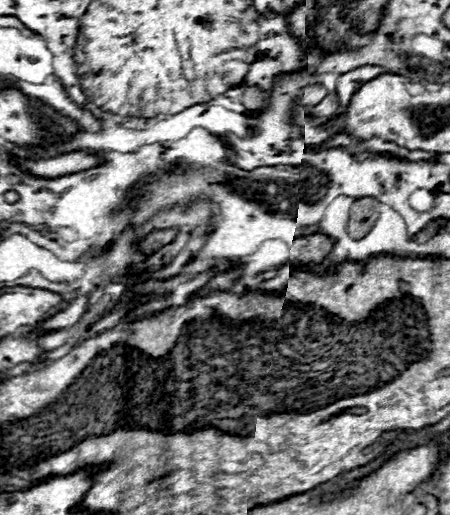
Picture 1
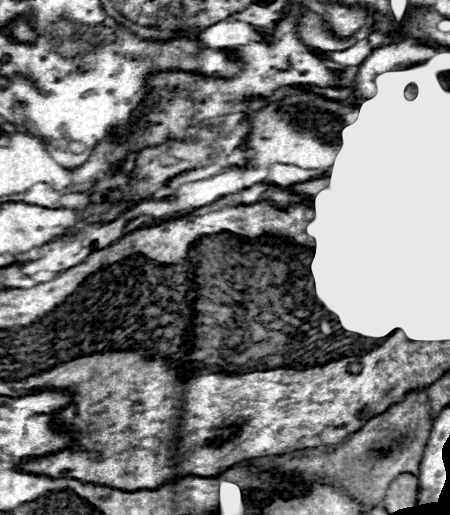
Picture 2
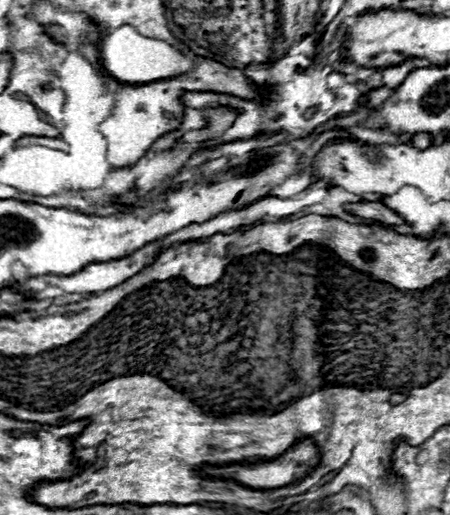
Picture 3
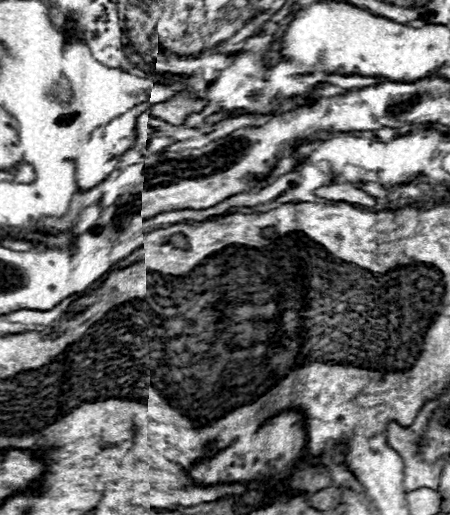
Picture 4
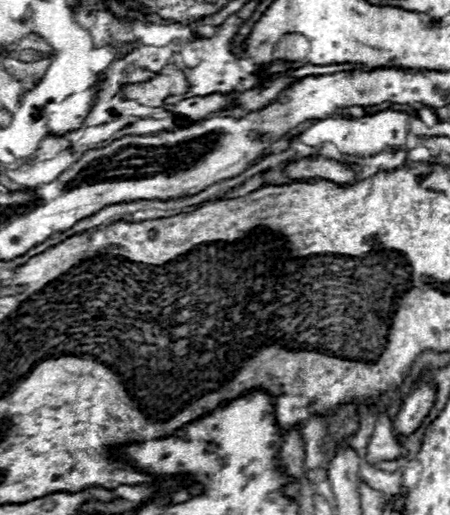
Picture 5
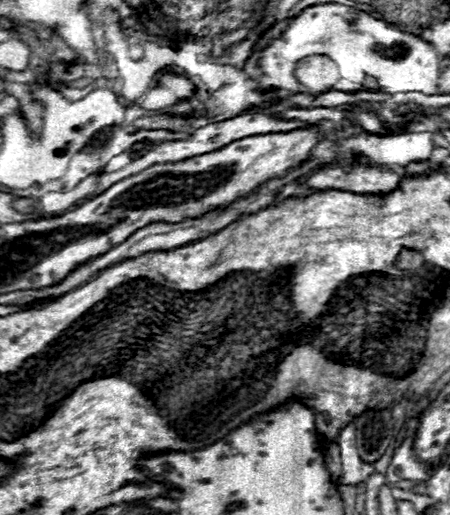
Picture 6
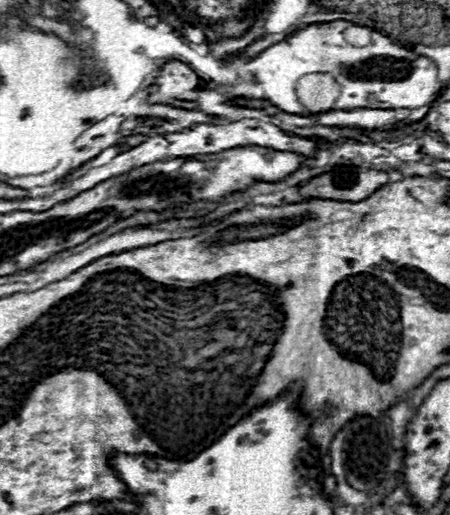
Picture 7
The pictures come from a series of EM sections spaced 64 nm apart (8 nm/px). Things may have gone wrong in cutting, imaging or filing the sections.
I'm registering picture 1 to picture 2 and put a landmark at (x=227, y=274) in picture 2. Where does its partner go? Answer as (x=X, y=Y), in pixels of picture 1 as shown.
(x=214, y=350)

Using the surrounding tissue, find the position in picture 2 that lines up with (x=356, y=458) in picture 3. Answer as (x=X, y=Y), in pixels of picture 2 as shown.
(x=316, y=427)

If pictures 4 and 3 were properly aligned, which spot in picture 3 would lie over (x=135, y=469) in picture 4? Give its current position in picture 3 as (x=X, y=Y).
(x=132, y=440)

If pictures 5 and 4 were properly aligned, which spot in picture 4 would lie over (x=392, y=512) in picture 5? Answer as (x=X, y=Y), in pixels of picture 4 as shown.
(x=436, y=512)

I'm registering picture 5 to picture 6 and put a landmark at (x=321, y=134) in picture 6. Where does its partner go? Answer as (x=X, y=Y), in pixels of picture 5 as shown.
(x=295, y=116)

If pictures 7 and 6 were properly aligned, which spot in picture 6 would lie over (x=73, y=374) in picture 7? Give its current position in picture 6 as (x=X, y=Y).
(x=96, y=379)

